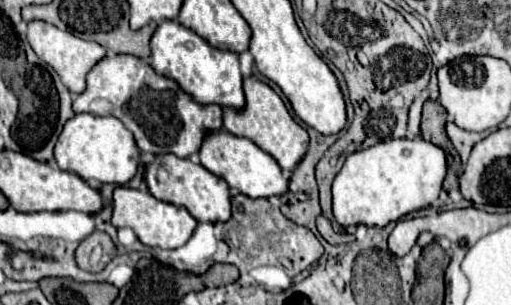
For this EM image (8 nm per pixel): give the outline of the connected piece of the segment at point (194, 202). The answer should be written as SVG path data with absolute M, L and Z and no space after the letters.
M172 153L160 155L146 170L145 182L150 193L166 203L182 205L188 213L202 223L218 223L228 221L232 217L230 211L230 189L224 179L212 175L200 163L192 163L190 159L180 159Z

